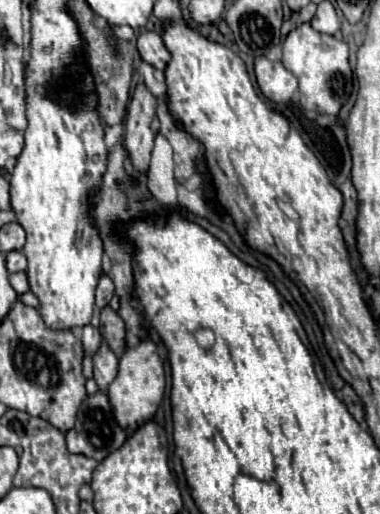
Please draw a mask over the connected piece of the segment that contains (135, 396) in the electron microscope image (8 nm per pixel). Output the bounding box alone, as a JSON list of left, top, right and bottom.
[108,341,164,431]

